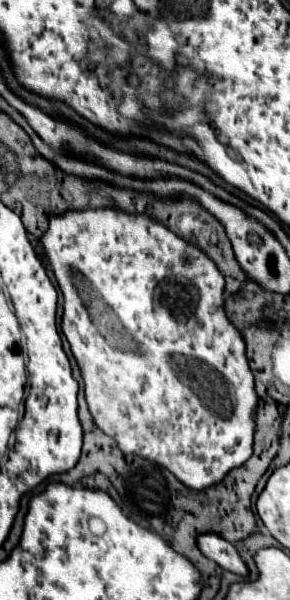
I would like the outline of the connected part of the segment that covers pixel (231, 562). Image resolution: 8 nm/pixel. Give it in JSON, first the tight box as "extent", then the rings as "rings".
{"extent":[198,533,248,577],"rings":[[[216,533],[200,535],[198,547],[208,559],[216,561],[224,571],[230,571],[230,573],[236,573],[236,575],[242,575],[242,577],[248,575],[248,567],[242,561],[236,547],[232,543],[228,543],[226,539],[220,539],[220,535],[216,535]]]}

